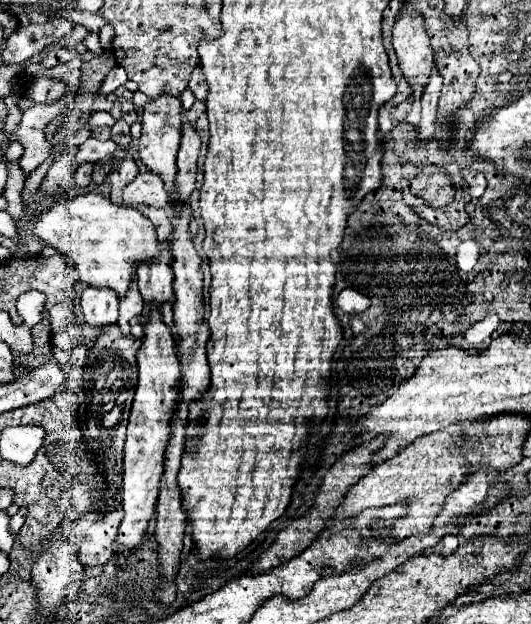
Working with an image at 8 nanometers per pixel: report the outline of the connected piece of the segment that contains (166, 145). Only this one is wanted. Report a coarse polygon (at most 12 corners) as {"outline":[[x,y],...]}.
{"outline":[[170,94],[142,110],[140,160],[174,196],[182,102]]}

